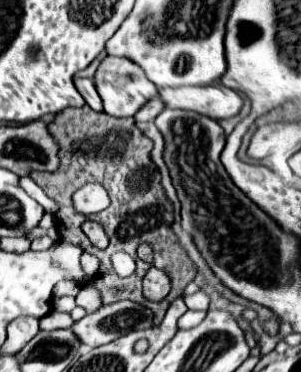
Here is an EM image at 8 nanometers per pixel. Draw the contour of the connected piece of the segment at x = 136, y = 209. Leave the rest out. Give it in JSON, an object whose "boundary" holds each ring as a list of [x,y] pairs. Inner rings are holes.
{"boundary":[[[87,105],[81,109],[63,109],[61,113],[55,115],[55,119],[51,123],[47,123],[47,129],[51,131],[53,139],[59,143],[59,171],[53,171],[53,173],[31,171],[31,179],[51,199],[55,199],[55,203],[59,203],[59,215],[55,215],[59,239],[65,243],[79,245],[83,251],[95,255],[101,261],[99,271],[87,283],[93,285],[101,293],[101,299],[105,305],[113,303],[113,301],[123,301],[123,299],[141,303],[143,307],[149,307],[153,311],[153,315],[155,315],[153,327],[159,325],[163,321],[163,315],[165,315],[169,303],[183,295],[183,289],[193,281],[197,271],[195,271],[195,265],[191,263],[191,259],[179,247],[175,233],[171,231],[173,205],[165,197],[165,191],[159,183],[159,173],[149,159],[149,151],[153,149],[153,143],[135,127],[133,119],[117,119],[107,113],[95,113]],[[85,183],[101,183],[111,197],[111,205],[93,217],[77,215],[73,211],[73,203],[71,203],[71,195]],[[87,219],[97,221],[105,229],[105,233],[109,237],[107,249],[97,249],[91,245],[91,241],[87,237],[81,237],[81,225]],[[141,243],[149,243],[153,249],[151,267],[165,271],[171,279],[171,293],[161,303],[151,303],[141,293],[141,281],[143,281],[145,273],[149,271],[149,263],[145,263],[137,257],[137,247]],[[115,251],[125,251],[135,259],[135,263],[137,263],[135,275],[123,279],[113,271],[111,255]]]}

